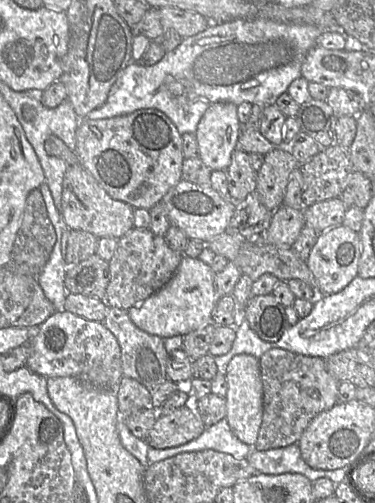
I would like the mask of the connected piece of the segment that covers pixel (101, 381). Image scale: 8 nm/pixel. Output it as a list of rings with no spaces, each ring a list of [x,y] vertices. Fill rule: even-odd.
[[[68,311],[54,312],[27,344],[31,345],[31,355],[25,366],[46,378],[73,377],[95,388],[116,392],[123,377],[119,343],[101,322]]]

